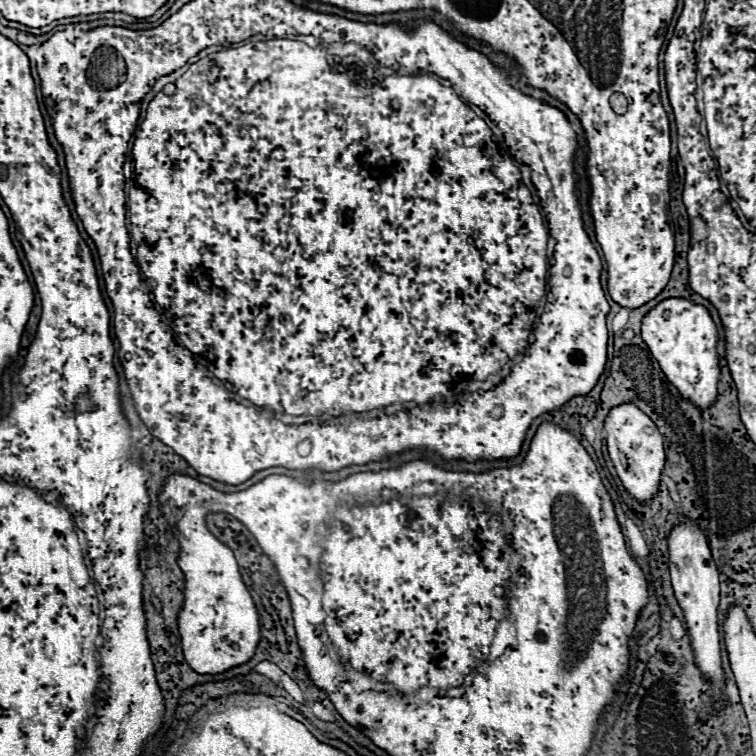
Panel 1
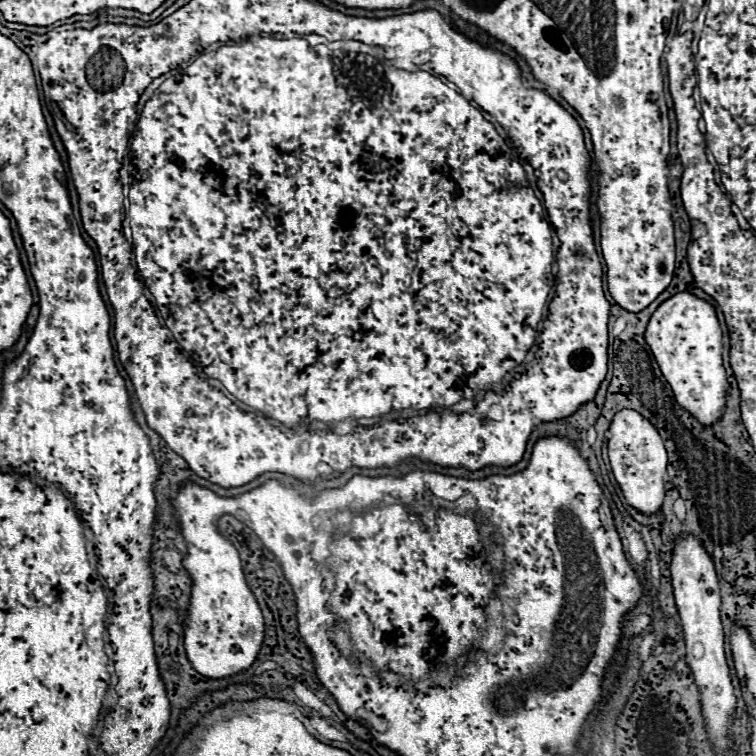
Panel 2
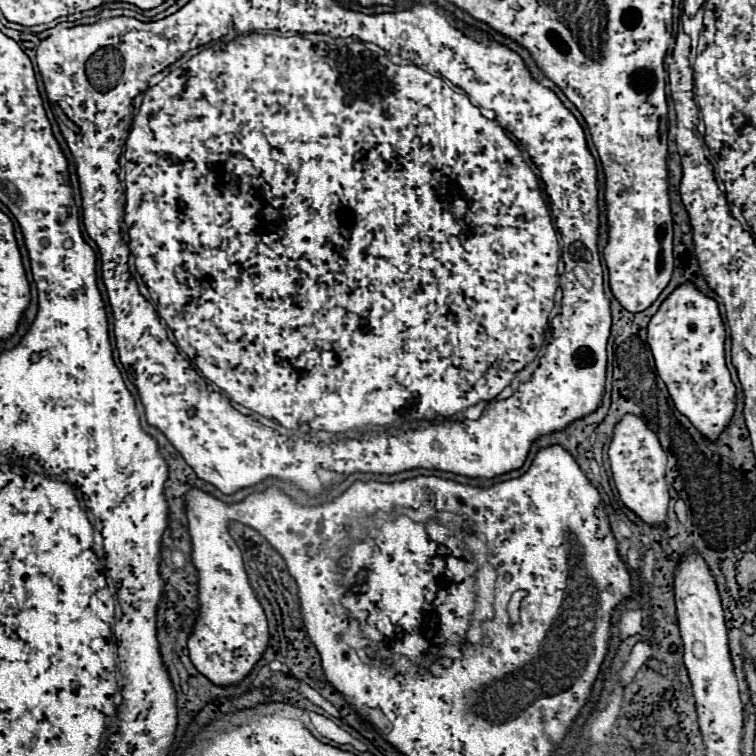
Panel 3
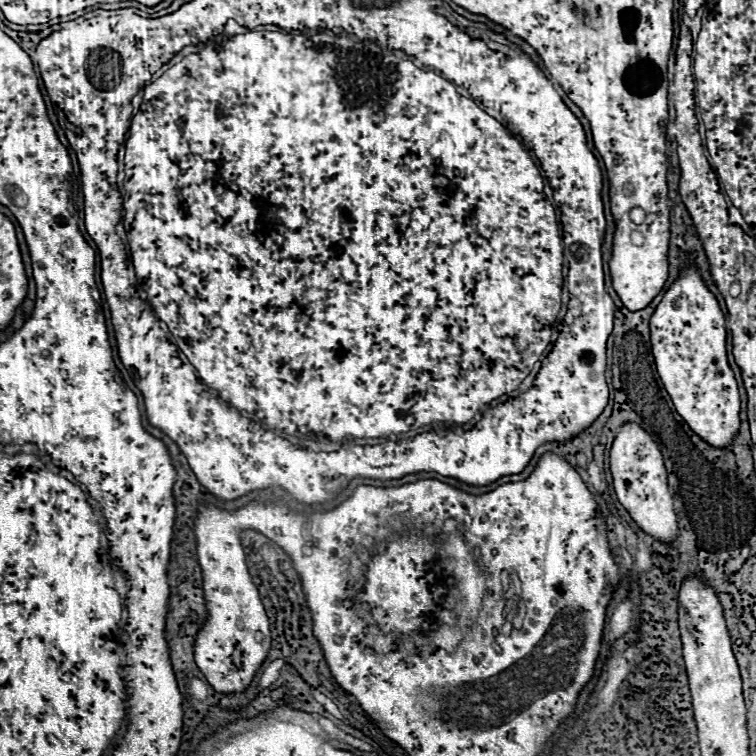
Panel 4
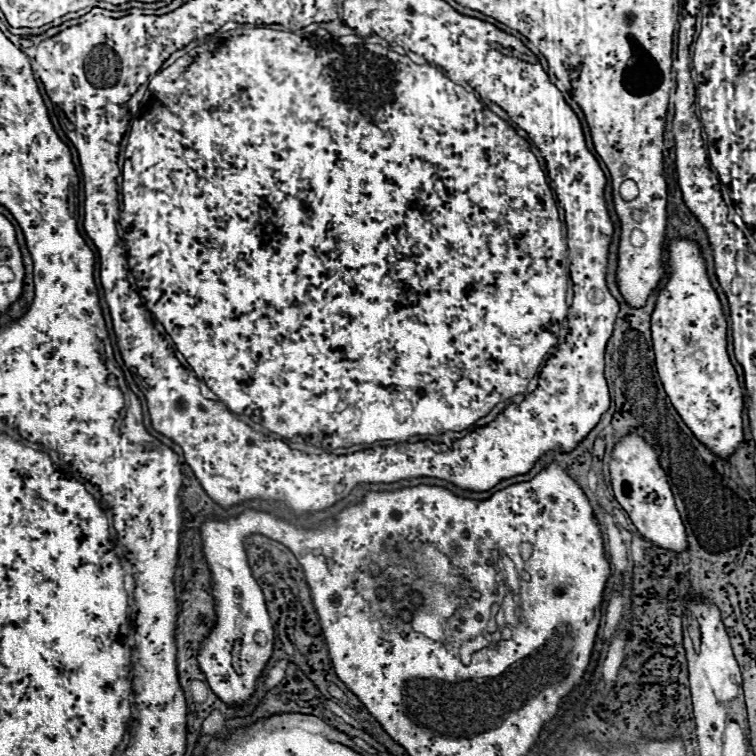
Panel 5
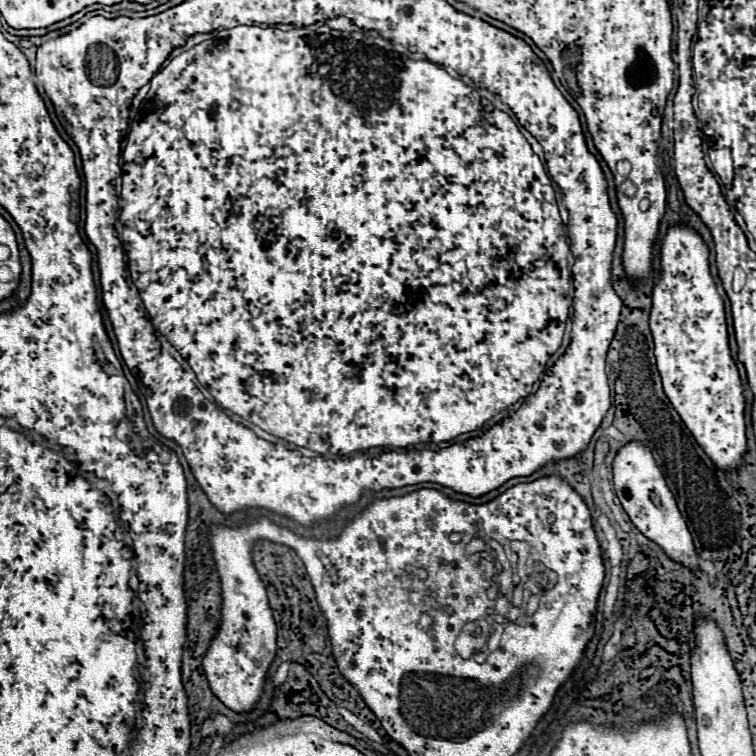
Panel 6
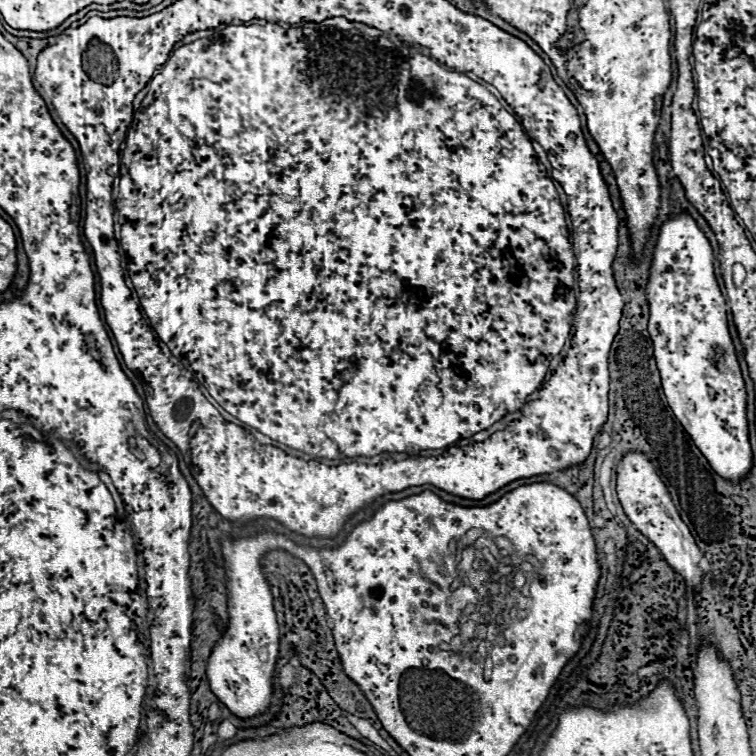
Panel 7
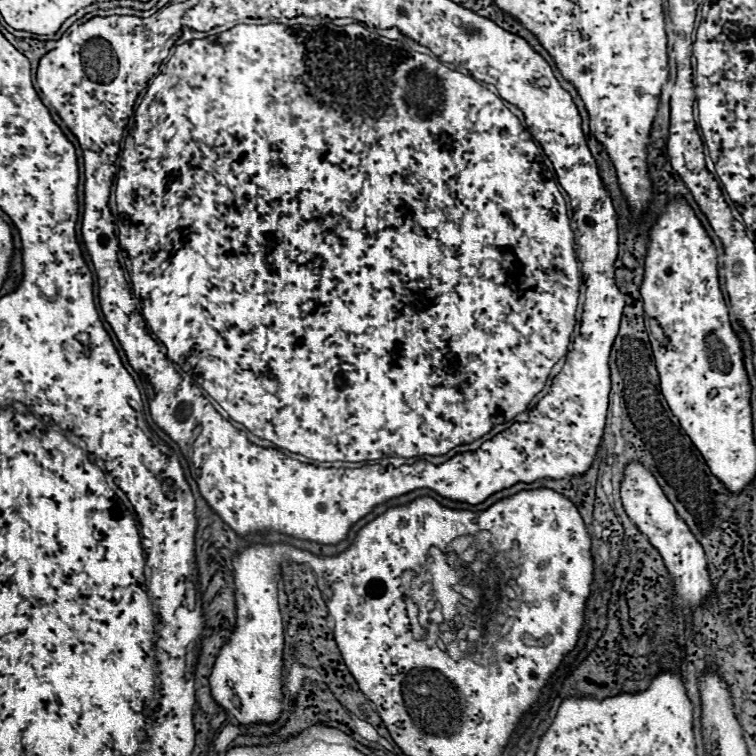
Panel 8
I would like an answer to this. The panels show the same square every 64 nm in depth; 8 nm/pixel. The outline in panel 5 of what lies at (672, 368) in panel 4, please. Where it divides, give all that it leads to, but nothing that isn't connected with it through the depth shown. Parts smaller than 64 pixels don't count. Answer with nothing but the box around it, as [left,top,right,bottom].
[652,238,744,460]

